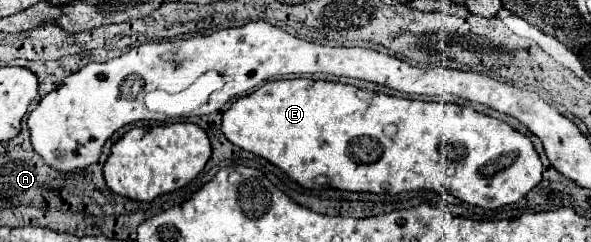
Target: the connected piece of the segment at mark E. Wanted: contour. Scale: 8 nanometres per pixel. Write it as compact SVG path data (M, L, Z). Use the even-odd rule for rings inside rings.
M296 78L296 80L274 80L266 82L262 88L256 92L238 98L222 116L222 132L224 136L238 148L248 150L256 156L262 156L270 160L274 166L278 166L282 172L286 172L294 182L298 182L304 188L318 188L318 182L324 182L324 186L338 188L338 190L350 190L350 192L408 192L408 190L432 190L436 193L443 194L448 192L462 202L492 210L500 208L506 204L514 204L520 198L524 198L534 186L540 184L542 180L542 162L538 158L538 152L534 144L530 142L528 136L516 132L512 126L506 122L480 114L472 110L470 106L458 106L458 104L446 104L446 102L424 102L424 100L408 100L408 98L398 98L398 96L388 96L388 94L372 94L368 98L368 92L360 92L356 86L342 84L342 82L328 82L328 80L308 80L308 78ZM394 124L398 130L394 136L388 136L384 132L384 126Z

